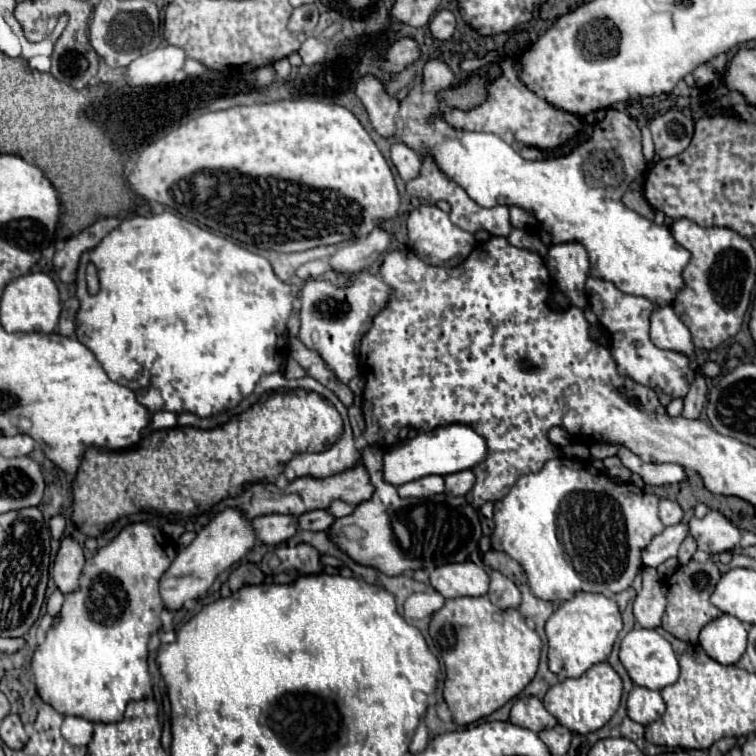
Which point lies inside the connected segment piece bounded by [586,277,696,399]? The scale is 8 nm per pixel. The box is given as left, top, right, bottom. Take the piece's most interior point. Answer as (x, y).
(626, 316)

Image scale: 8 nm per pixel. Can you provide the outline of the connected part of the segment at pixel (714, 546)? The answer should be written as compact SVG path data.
M710 511L704 519L694 517L690 521L690 535L696 539L698 549L708 555L732 551L740 545L740 529L718 511Z

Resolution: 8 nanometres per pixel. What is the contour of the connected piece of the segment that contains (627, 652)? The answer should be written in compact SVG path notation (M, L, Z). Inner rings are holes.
M634 627L620 643L620 661L626 667L630 679L640 687L660 691L666 685L674 685L674 681L678 681L680 667L678 667L676 653L672 651L672 645L662 635L658 635L654 629Z

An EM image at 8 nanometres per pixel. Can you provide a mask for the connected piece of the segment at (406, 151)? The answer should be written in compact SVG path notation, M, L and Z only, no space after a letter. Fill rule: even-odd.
M396 141L392 145L392 155L390 155L394 167L398 169L398 175L408 183L414 177L418 177L420 167L422 167L422 157L418 153L414 153L410 147L406 147L404 143Z

